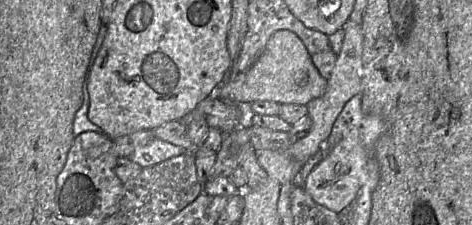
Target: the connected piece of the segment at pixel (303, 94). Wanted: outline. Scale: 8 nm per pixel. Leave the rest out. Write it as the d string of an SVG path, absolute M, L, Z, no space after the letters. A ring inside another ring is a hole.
M280 30L268 40L257 61L246 71L230 76L220 84L213 96L233 103L252 103L257 100L279 104L307 105L322 96L327 89L327 79L321 76L302 40L292 31Z

